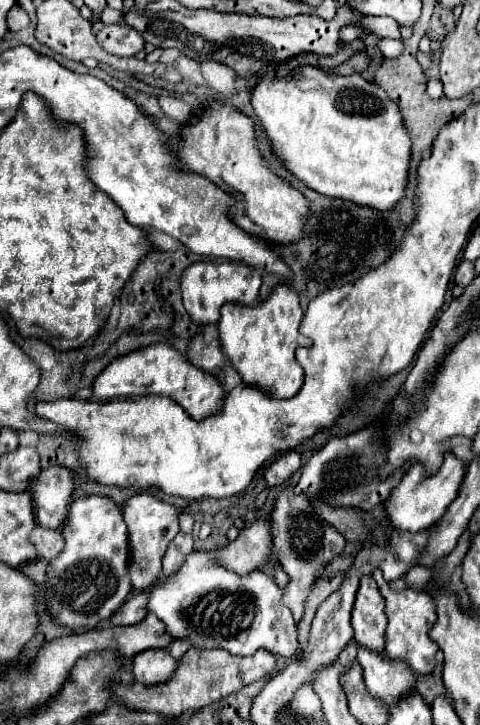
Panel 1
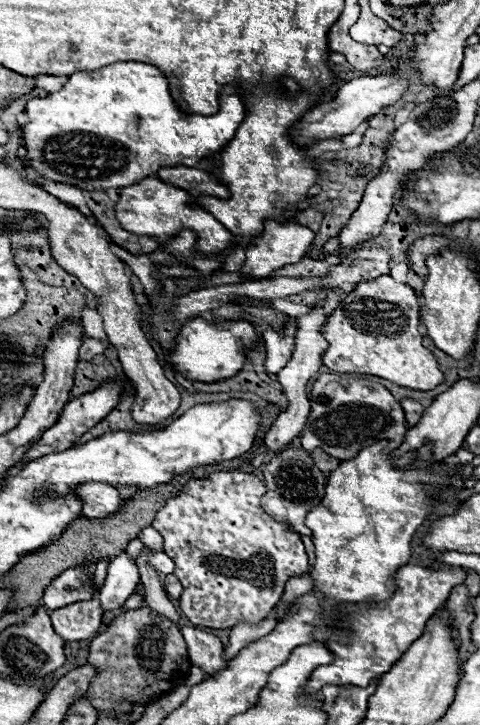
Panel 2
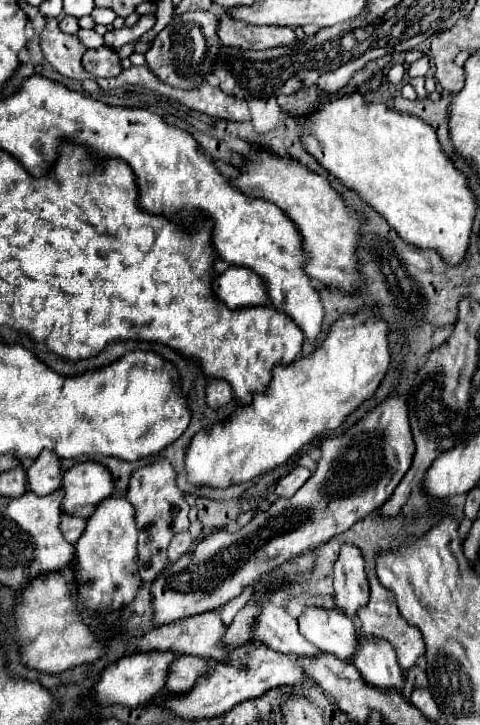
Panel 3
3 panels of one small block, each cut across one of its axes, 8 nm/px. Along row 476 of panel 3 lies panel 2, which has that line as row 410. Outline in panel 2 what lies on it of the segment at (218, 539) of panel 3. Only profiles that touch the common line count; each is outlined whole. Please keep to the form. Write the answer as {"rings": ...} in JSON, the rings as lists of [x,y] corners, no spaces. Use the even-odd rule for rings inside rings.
{"rings":[[[320,374],[310,392],[310,416],[306,418],[306,428],[298,438],[308,452],[322,448],[334,458],[350,460],[362,448],[372,446],[378,440],[388,440],[394,448],[400,446],[406,430],[404,410],[384,386],[366,380],[340,378],[338,374]]]}

